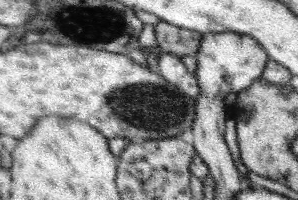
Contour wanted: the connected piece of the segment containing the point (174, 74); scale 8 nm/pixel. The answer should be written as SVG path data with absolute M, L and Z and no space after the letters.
M163 53L158 59L159 73L169 83L179 87L185 94L197 99L199 85L194 74L181 61L181 57L171 53Z

